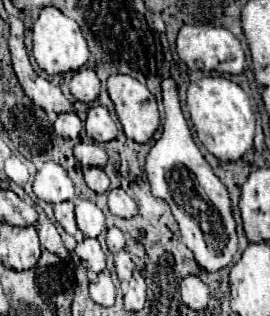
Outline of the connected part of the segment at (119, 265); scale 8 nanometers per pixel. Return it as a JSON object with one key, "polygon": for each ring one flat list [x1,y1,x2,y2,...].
{"polygon":[[121,250,119,254,115,254,115,272,117,272,117,278,123,282,123,280,129,280,131,274,135,270,135,264,131,260,131,254,127,250]]}

